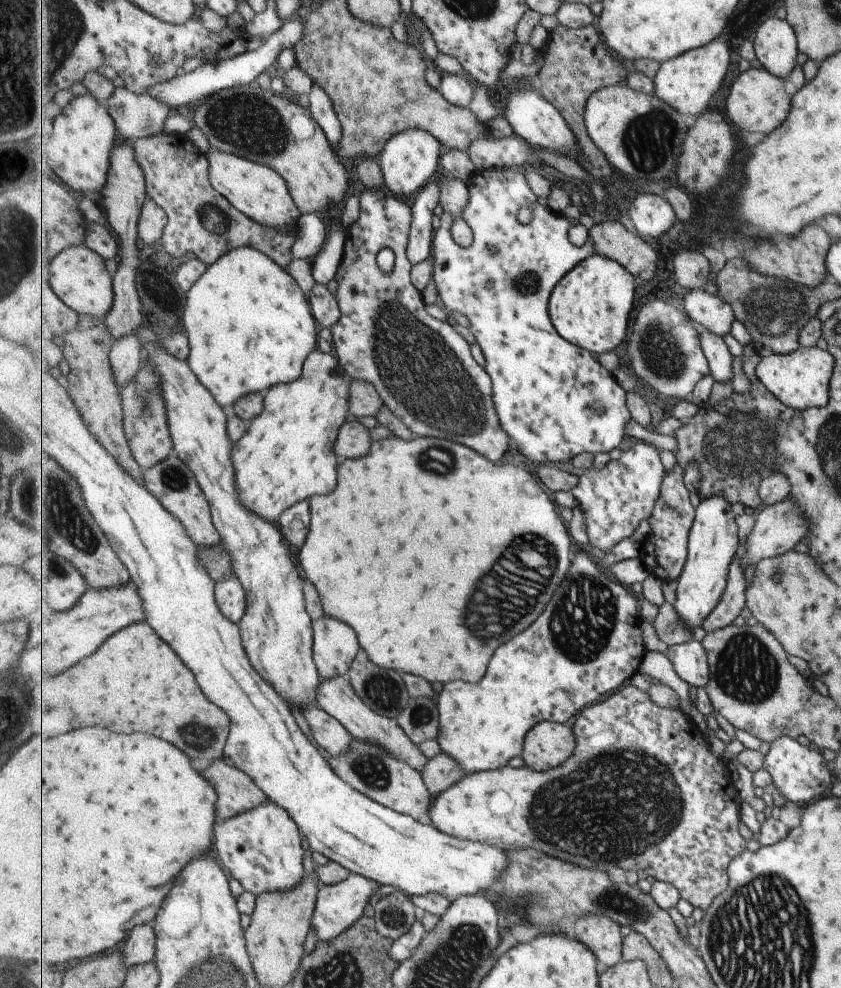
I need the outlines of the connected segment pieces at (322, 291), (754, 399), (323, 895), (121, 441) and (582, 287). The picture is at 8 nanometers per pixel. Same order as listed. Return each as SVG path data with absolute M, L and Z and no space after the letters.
M316 283L310 294L312 313L315 314L319 326L331 330L340 320L341 307L336 295L331 294L324 284Z
M757 377L751 382L749 394L739 394L733 390L726 414L719 414L713 407L700 405L697 414L683 421L674 435L678 442L676 458L683 469L691 462L699 464L702 498L723 494L731 504L741 502L756 511L764 507L759 495L761 482L775 469L777 450L777 422L791 422L797 410L788 407L777 395L773 394Z
M351 871L351 876L343 882L334 885L323 885L318 892L318 901L316 902L315 912L313 913L313 930L316 932L316 938L321 942L331 942L341 933L345 933L356 922L363 918L363 910L371 900L371 897L383 885L381 882L375 882L374 879L367 878L363 874Z
M80 315L79 328L66 334L60 343L64 352L65 366L62 372L66 385L78 406L79 414L89 426L91 434L95 434L99 442L107 447L109 454L115 456L115 460L135 478L146 486L145 471L139 462L135 460L130 443L124 430L124 406L122 394L115 382L114 370L111 366L110 354L114 345L111 330L107 328L105 318Z
M595 252L575 266L551 295L551 318L563 338L593 354L617 348L627 334L627 324L635 306L634 274L616 260Z

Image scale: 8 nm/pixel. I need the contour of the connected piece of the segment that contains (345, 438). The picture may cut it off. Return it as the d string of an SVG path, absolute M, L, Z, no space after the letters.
M350 417L342 430L339 430L339 436L335 440L335 450L339 452L339 456L353 459L367 456L374 442L369 430L365 424Z

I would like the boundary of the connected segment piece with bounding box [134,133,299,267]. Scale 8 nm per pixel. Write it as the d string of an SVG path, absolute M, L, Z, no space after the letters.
M158 134L147 138L140 138L134 144L135 156L137 162L145 175L147 193L149 198L153 199L168 214L168 224L164 235L161 238L164 248L167 248L168 254L173 258L181 258L187 252L193 252L196 257L203 260L207 265L213 265L219 258L237 250L243 246L251 246L255 250L265 252L271 256L280 266L287 266L295 260L291 250L297 242L299 230L291 230L291 234L281 234L275 228L267 228L263 224L257 224L243 212L239 212L231 202L225 198L211 184L209 160L206 153L201 152L191 140L184 136L173 137L170 134Z

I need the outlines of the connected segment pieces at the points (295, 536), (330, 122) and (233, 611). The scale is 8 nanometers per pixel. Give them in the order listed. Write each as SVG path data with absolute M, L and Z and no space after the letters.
M305 500L301 504L295 504L285 510L279 517L278 525L281 527L287 542L291 542L291 546L295 546L297 550L301 550L307 537L309 536L311 524L311 507L310 500Z
M313 84L313 90L308 97L309 109L315 115L315 120L321 125L321 130L325 130L325 136L329 138L329 145L335 152L343 136L343 127L335 112L334 102L332 98L329 98L329 94L317 84Z
M225 578L216 586L216 597L219 608L231 622L241 624L247 610L246 587L243 586L241 579Z

